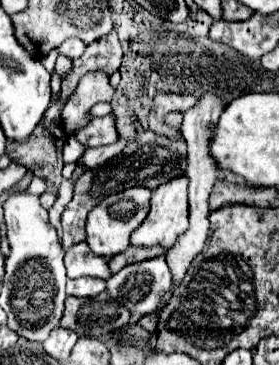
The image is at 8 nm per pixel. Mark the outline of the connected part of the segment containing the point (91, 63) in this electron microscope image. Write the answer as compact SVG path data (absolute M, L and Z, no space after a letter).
M111 31L97 43L91 43L85 53L73 61L73 71L67 75L67 79L61 83L61 97L59 101L65 103L77 89L81 77L89 71L101 71L105 75L113 75L121 67L121 45L117 39L117 31Z

